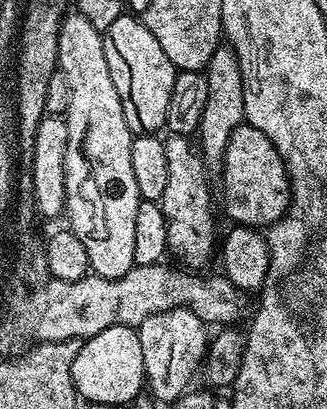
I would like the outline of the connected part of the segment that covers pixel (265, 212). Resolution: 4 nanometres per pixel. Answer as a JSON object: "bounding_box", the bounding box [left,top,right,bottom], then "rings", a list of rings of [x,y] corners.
{"bounding_box":[223,125,291,229],"rings":[[[240,125],[231,134],[231,140],[227,146],[227,151],[223,154],[223,203],[227,206],[227,215],[235,225],[253,227],[256,229],[266,229],[272,223],[276,223],[280,217],[286,213],[291,206],[291,182],[287,176],[287,170],[283,164],[282,157],[277,153],[273,141],[261,133],[261,129],[250,125]]]}

